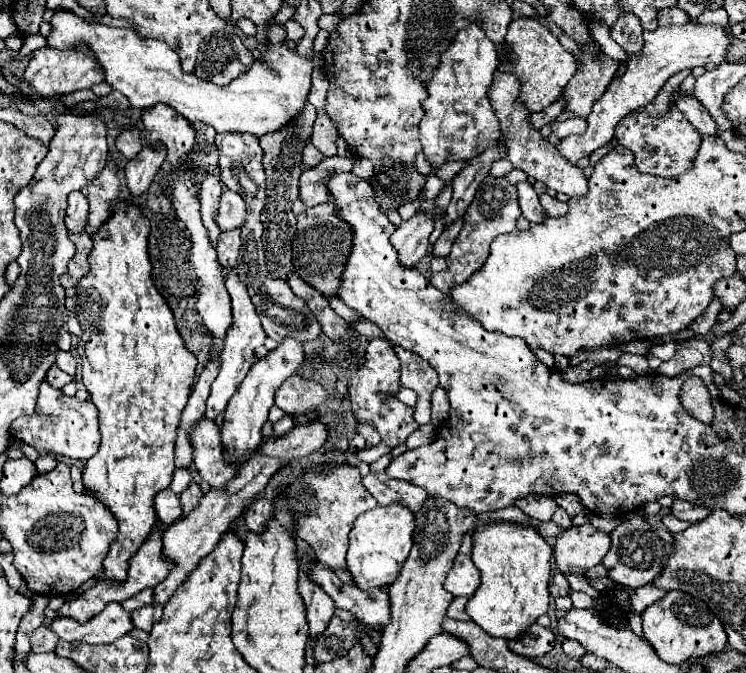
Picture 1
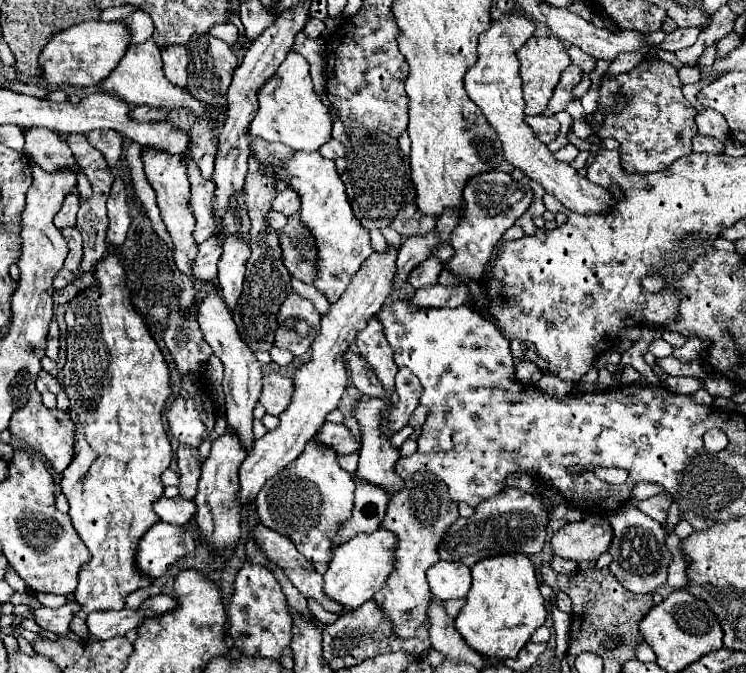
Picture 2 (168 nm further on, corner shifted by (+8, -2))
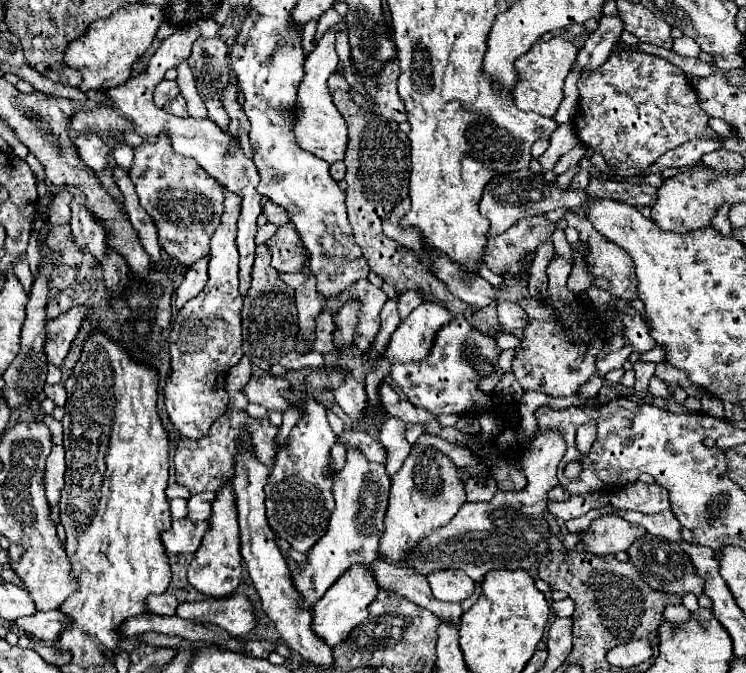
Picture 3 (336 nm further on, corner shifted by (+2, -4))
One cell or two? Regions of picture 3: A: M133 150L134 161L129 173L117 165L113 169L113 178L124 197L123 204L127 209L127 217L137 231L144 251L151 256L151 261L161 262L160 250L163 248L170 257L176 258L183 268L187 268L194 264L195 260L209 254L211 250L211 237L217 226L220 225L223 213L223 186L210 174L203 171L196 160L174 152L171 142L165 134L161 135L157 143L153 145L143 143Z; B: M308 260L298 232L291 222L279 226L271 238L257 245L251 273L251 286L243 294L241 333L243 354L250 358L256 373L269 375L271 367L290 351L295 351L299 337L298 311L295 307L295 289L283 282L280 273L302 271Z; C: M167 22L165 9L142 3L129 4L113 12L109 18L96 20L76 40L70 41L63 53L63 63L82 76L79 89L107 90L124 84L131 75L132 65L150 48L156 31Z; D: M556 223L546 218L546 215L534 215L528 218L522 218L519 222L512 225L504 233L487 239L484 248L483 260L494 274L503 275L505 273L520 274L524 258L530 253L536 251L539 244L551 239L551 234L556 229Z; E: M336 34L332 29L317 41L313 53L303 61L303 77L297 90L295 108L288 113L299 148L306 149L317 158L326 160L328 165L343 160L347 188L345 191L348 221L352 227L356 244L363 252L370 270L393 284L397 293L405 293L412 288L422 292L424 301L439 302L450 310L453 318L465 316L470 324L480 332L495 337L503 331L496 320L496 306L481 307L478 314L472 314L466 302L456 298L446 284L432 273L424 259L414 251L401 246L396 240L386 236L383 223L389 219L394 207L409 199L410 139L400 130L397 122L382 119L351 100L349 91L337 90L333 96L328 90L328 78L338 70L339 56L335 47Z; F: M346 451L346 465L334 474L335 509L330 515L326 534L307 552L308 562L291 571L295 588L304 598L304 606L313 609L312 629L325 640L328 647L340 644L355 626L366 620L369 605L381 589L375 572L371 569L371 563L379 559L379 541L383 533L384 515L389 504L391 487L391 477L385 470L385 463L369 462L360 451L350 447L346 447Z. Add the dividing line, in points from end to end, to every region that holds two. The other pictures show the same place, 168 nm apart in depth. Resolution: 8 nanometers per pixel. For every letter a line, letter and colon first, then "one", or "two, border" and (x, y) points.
A: two, border (129, 173), (128, 177), (133, 183), (139, 204), (151, 218), (161, 247)
B: two, border (266, 243), (270, 262), (280, 272)
C: one
D: one
E: two, border (332, 96), (333, 104), (343, 118), (346, 127), (347, 140), (343, 159)
F: two, border (370, 565), (363, 562), (353, 563), (325, 590), (312, 607)

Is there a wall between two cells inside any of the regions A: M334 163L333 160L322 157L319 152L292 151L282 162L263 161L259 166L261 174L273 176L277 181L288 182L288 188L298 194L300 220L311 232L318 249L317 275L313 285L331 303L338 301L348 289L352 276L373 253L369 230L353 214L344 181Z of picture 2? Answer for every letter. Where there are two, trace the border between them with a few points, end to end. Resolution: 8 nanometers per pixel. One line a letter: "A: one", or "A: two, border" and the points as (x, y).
A: one

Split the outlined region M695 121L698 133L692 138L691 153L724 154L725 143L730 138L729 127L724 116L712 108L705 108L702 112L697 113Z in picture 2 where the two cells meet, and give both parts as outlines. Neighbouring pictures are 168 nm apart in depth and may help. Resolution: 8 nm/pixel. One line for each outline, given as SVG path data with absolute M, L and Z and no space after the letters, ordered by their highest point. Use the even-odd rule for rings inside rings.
M705 108L697 113L695 121L698 128L697 135L708 136L722 143L726 143L730 138L726 119L712 108Z
M697 135L692 138L691 153L724 154L725 143L708 136Z

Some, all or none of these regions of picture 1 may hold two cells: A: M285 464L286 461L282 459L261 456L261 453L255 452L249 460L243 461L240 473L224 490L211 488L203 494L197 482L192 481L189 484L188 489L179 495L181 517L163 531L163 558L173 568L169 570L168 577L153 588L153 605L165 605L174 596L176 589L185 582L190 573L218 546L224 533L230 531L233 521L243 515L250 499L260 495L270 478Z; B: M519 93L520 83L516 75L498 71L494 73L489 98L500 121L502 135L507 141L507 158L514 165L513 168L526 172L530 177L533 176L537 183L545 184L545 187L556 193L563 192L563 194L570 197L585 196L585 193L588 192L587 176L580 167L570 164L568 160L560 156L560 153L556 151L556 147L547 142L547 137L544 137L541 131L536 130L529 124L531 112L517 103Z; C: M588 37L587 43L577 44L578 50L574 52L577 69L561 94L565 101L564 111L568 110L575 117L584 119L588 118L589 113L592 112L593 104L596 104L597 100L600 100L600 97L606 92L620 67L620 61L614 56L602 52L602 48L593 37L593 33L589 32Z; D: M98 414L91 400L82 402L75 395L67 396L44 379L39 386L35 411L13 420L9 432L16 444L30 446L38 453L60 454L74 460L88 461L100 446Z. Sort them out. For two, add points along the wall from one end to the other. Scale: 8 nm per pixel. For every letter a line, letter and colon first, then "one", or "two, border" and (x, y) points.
A: two, border (203, 494), (197, 505), (186, 516), (180, 518)
B: one
C: one
D: one

